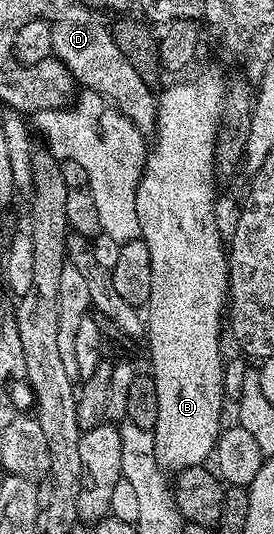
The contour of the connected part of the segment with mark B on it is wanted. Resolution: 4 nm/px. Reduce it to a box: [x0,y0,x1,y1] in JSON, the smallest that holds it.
[135,69,229,471]

